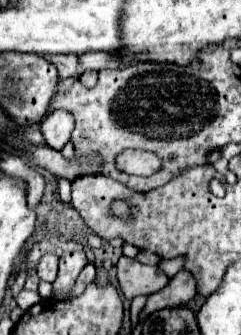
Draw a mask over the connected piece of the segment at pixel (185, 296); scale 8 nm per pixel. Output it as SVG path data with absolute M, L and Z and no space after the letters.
M182 268L174 278L170 278L170 282L160 292L148 296L146 306L140 312L140 316L148 316L148 314L152 314L160 308L168 308L168 306L188 304L194 296L196 296L196 278L194 278L194 274L190 274L190 270Z

